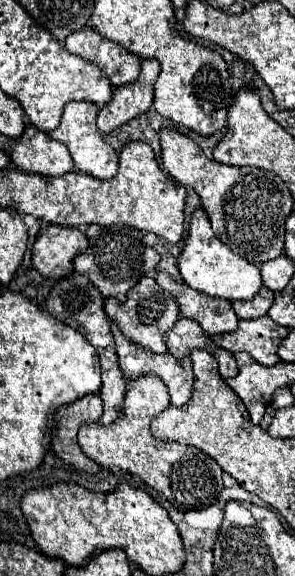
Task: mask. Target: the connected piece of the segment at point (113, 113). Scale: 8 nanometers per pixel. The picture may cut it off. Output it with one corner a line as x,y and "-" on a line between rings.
143,59
139,79
135,83
113,89
111,103
99,111
97,129
107,135
149,111
153,105
153,85
157,75
159,75
157,61

